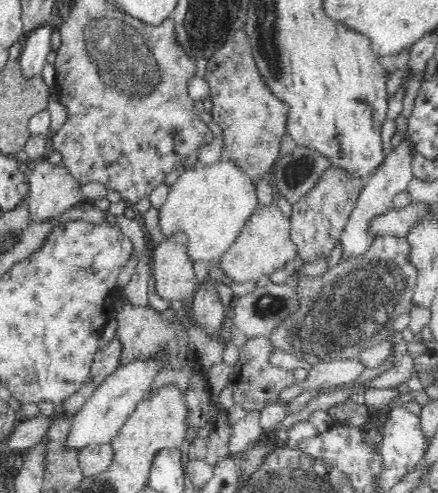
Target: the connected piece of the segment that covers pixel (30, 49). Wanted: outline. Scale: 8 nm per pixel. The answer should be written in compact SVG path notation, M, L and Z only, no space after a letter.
M42 24L26 36L26 42L24 42L18 57L20 75L24 79L30 80L41 76L46 59L52 52L51 33L51 27Z

